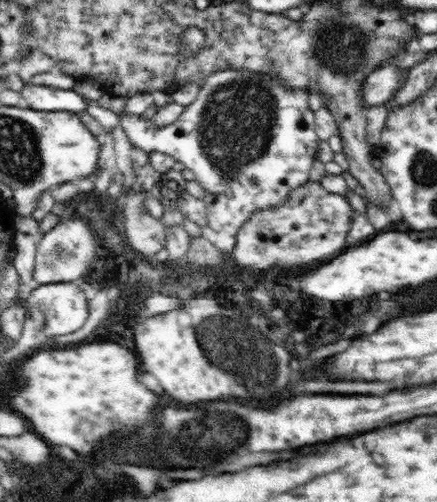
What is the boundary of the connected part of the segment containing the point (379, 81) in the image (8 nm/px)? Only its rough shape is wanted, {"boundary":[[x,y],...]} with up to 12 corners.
{"boundary":[[395,63],[360,84],[364,107],[390,101],[407,75]]}

